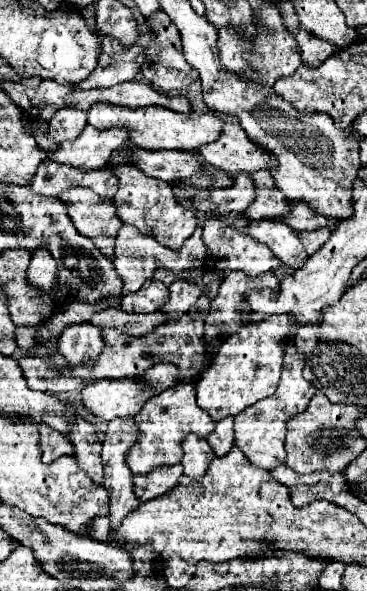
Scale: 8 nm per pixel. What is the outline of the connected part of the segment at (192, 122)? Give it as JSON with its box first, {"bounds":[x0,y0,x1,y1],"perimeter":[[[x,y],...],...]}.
{"bounds":[87,104,225,150],"perimeter":[[[93,104],[87,112],[87,122],[95,128],[123,128],[129,130],[129,140],[137,146],[137,148],[145,148],[145,150],[195,150],[197,146],[215,142],[215,138],[219,138],[221,126],[225,124],[221,118],[217,118],[215,114],[187,114],[181,116],[177,112],[169,112],[167,108],[159,108],[159,106],[151,106],[151,108],[139,108],[139,110],[131,110],[131,108],[115,108],[113,104]]]}

